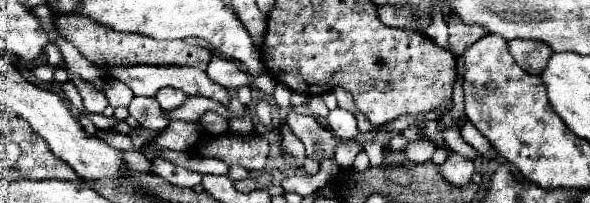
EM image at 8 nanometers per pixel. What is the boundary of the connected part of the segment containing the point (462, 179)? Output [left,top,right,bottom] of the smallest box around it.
[440,151,474,185]

